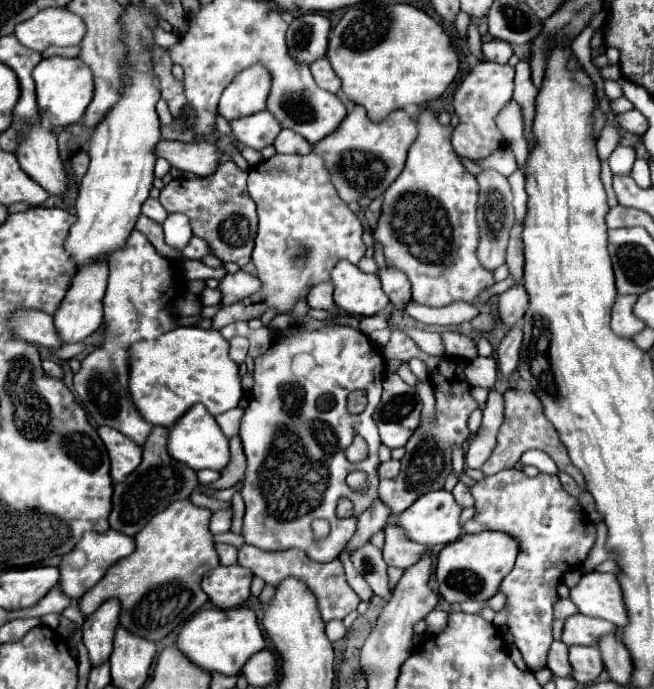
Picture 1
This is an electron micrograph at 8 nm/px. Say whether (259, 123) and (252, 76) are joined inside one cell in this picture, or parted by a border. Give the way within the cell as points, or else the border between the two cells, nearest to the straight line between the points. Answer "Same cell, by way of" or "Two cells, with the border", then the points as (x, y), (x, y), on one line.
Two cells, with the border (230, 122), (234, 121), (235, 119), (238, 119), (239, 117), (248, 117), (249, 115), (254, 115), (255, 113), (260, 113), (261, 111), (266, 110)

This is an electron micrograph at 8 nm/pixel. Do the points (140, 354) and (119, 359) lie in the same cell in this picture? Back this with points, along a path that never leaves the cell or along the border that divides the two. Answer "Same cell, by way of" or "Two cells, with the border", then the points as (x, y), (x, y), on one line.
Two cells, with the border (138, 411), (135, 404), (132, 404), (129, 391), (130, 350), (138, 342), (159, 338), (161, 335), (179, 327)

